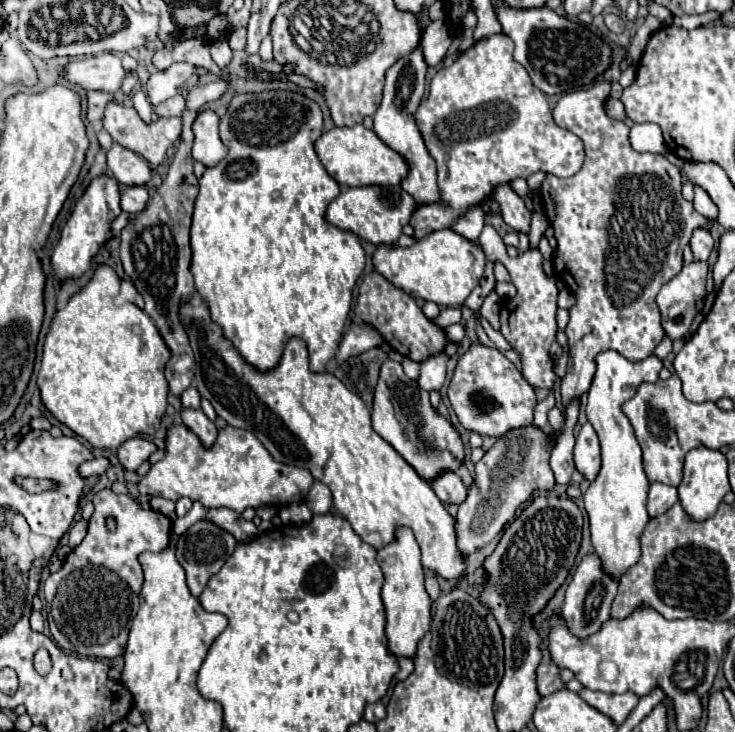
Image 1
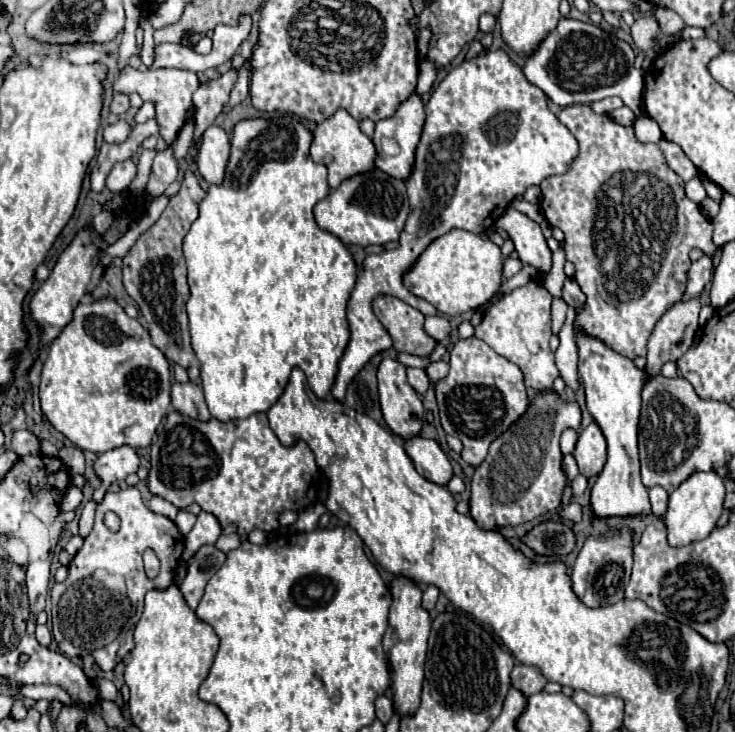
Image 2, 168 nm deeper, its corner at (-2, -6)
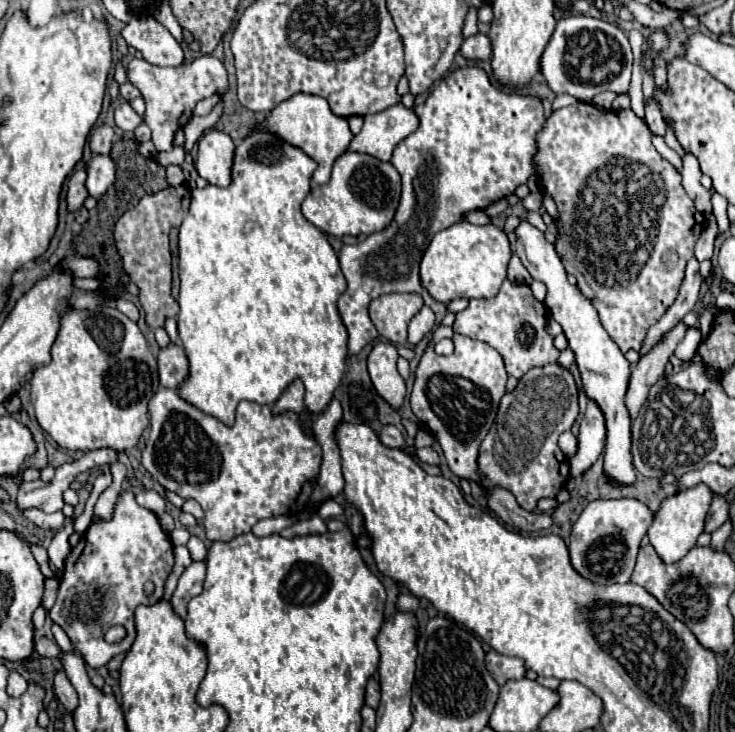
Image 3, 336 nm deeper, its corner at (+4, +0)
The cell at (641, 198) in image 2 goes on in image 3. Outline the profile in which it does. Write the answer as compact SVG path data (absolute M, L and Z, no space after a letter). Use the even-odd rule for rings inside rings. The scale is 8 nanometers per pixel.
M578 103L568 105L562 109L556 109L544 123L544 129L538 133L538 155L536 155L536 167L538 167L538 179L544 185L544 193L548 193L560 213L560 239L556 241L556 253L562 259L568 273L572 273L578 279L578 289L584 297L588 297L594 305L594 309L600 315L600 323L606 329L606 333L612 337L612 341L620 347L622 353L636 349L640 351L646 339L648 329L666 313L670 303L674 303L678 295L678 287L684 279L684 267L686 261L694 257L694 243L704 231L704 217L694 207L694 201L686 195L684 187L680 185L680 173L654 149L652 145L652 133L646 127L646 123L634 115L632 109L622 111L600 111L592 103Z

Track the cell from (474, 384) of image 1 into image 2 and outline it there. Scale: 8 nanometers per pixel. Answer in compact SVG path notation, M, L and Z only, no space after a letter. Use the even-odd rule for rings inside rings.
M476 337L454 343L450 351L450 371L436 383L436 403L442 429L446 435L454 435L462 441L464 449L460 457L472 467L478 467L484 461L490 443L528 409L520 367L500 357L492 347Z

